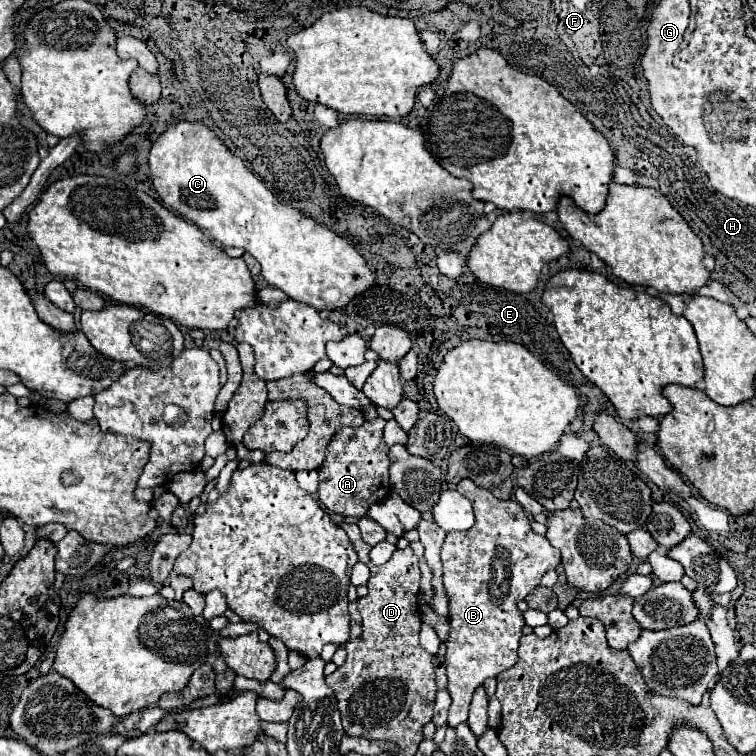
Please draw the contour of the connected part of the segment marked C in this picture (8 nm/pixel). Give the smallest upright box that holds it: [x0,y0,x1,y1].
[149,122,375,312]

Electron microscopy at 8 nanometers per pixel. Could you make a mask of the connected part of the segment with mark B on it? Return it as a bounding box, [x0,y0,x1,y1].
[441,480,561,726]

